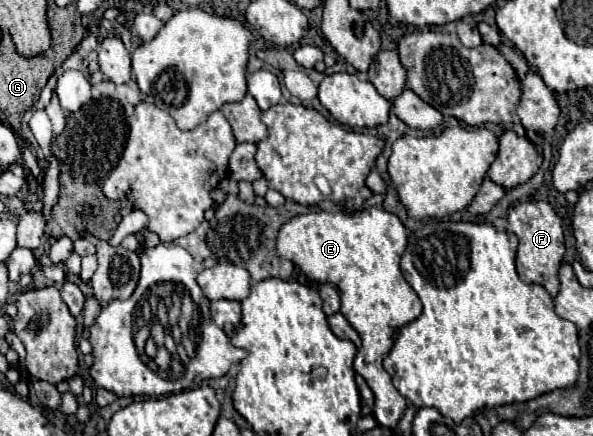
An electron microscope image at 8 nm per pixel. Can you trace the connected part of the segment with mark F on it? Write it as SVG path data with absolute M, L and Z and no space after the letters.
M545 201L517 203L513 209L509 209L507 231L515 233L519 239L515 263L517 263L517 273L521 277L521 281L543 285L547 289L547 293L551 297L555 297L559 293L557 271L559 271L559 265L563 261L563 253L566 251L563 225L561 225L559 215Z

